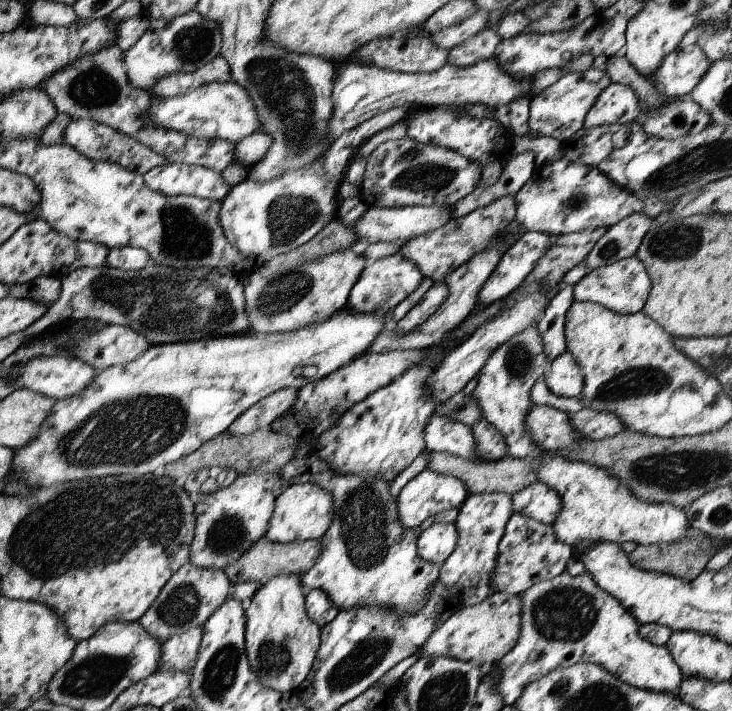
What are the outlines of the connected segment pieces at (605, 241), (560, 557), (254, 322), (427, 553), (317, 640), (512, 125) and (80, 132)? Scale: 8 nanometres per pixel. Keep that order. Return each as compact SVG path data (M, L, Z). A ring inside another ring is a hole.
M632 213L612 225L588 253L587 270L605 267L634 256L653 221L648 215Z
M512 513L500 539L496 566L491 574L493 592L519 595L532 588L536 582L553 579L562 574L569 558L572 558L571 546L558 540L552 525L520 513Z
M362 246L339 250L322 258L298 265L288 271L278 271L270 276L262 276L257 269L253 269L248 276L242 277L245 309L251 322L250 333L270 334L295 331L304 328L306 325L328 320L334 313L346 308L351 288L356 284L367 265L361 248Z
M431 522L425 525L418 537L419 557L440 566L455 549L457 540L457 528L454 523Z
M283 574L268 579L255 592L252 600L246 603L245 609L245 650L252 672L266 688L281 693L296 692L302 682L306 680L321 645L321 628L315 622L312 622L307 615L305 607L306 591L300 578L301 576L298 575Z
M527 95L501 106L496 110L495 116L511 133L519 133L522 137L542 137L538 133L532 132L528 124L530 98L532 96Z
M73 120L65 130L63 142L74 147L86 158L116 163L122 168L127 168L130 172L135 172L139 175L146 174L154 167L166 166L171 163L165 156L154 152L150 147L139 143L135 138L123 135L111 126L94 122L93 120Z

